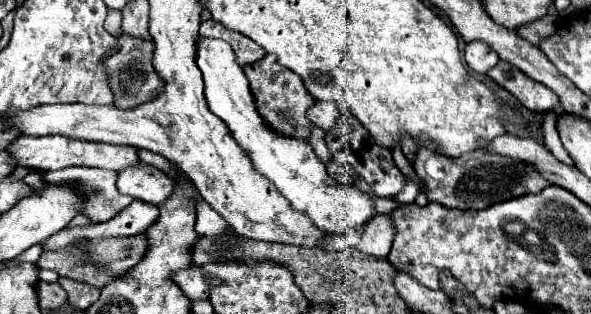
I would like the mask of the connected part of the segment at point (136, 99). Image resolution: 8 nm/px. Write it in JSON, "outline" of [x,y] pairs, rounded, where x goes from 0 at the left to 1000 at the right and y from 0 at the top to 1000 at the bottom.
{"outline":[[[203,105],[193,118],[200,131],[200,156],[186,175],[176,182],[173,207],[183,232],[183,271],[193,296],[193,341],[200,347],[223,347],[230,334],[240,334],[244,322],[257,322],[264,296],[274,296],[277,258],[274,245],[264,239],[264,220],[257,207],[257,175],[261,175],[261,137],[244,131],[237,118],[217,118],[217,105]]]}

